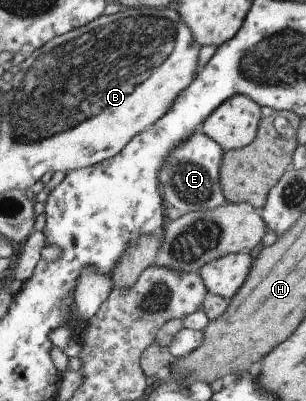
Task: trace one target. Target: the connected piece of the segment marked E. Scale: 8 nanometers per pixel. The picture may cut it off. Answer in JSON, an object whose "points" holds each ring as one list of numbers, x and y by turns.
{"points":[[200,129,183,145,173,150,167,164,161,170,162,195,167,205,182,214,196,210,211,210,227,203,221,186,221,169,225,151]]}

